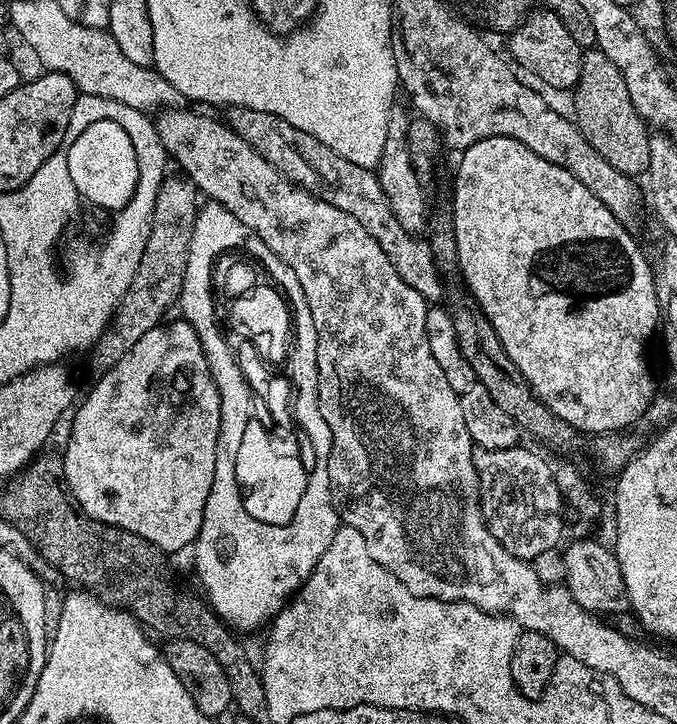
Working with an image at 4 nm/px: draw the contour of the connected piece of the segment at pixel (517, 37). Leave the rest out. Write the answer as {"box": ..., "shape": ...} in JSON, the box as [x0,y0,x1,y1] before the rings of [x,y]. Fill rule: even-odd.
{"box":[507,10,582,89],"shape":[[[533,10],[521,20],[520,24],[507,37],[507,55],[513,61],[517,60],[532,76],[537,76],[544,84],[552,88],[575,89],[578,78],[582,74],[582,62],[580,61],[582,50],[578,42],[566,30],[562,18],[551,10]]]}

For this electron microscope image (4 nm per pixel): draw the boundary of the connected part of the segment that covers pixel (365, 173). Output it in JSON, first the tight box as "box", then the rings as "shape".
{"box":[226,108,444,301],"shape":[[[229,108],[226,123],[243,140],[250,142],[250,146],[254,146],[254,150],[258,150],[258,154],[262,154],[262,158],[266,158],[266,162],[270,162],[270,166],[274,166],[274,170],[281,172],[291,184],[317,196],[322,202],[330,202],[330,206],[338,206],[338,210],[365,224],[406,286],[414,286],[424,300],[443,301],[440,300],[444,296],[444,284],[440,281],[442,273],[434,262],[427,239],[407,232],[402,222],[394,218],[394,210],[390,210],[390,202],[386,202],[386,194],[382,194],[380,177],[375,171],[346,162],[342,154],[334,154],[334,150],[330,150],[326,142],[318,142],[314,134],[306,134],[290,126],[290,122],[262,110]]]}

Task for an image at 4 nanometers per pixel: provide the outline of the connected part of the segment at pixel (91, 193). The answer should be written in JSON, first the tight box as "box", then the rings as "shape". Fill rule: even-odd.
{"box":[64,120,136,206],"shape":[[[102,120],[96,126],[88,124],[70,144],[72,146],[66,148],[64,160],[66,160],[66,170],[70,172],[76,190],[82,188],[89,199],[123,206],[136,180],[134,152],[126,134],[113,124],[112,120]]]}

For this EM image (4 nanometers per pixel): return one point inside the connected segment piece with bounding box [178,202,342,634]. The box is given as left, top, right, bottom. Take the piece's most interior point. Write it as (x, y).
(249, 571)

